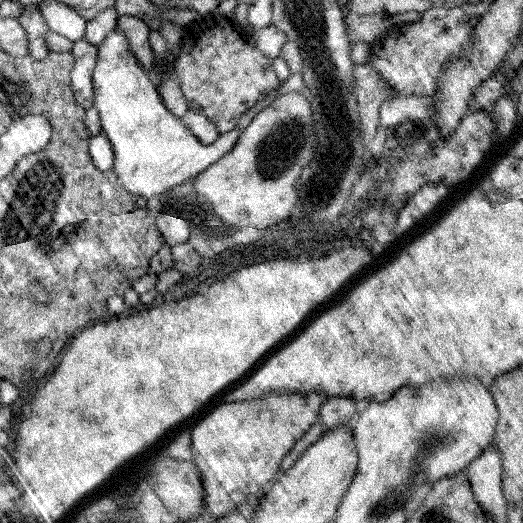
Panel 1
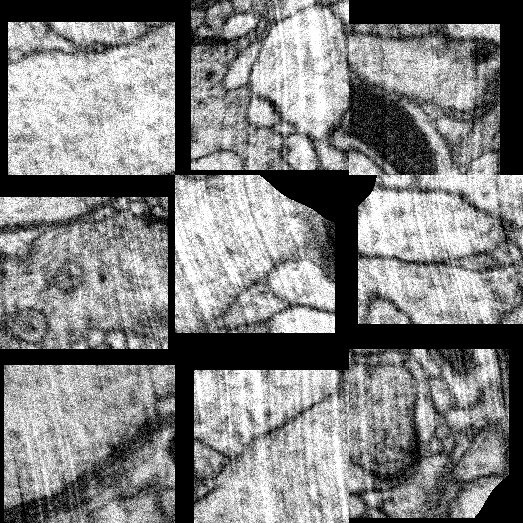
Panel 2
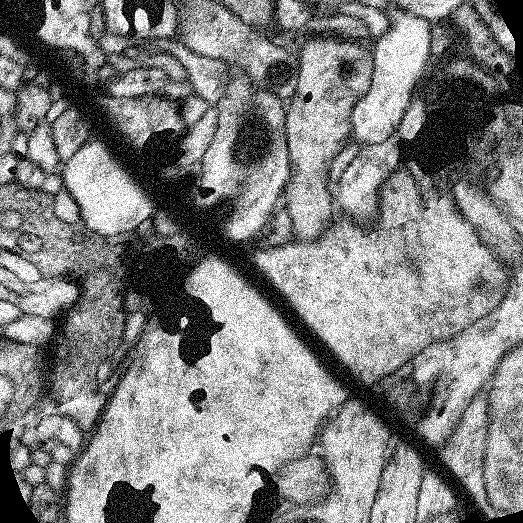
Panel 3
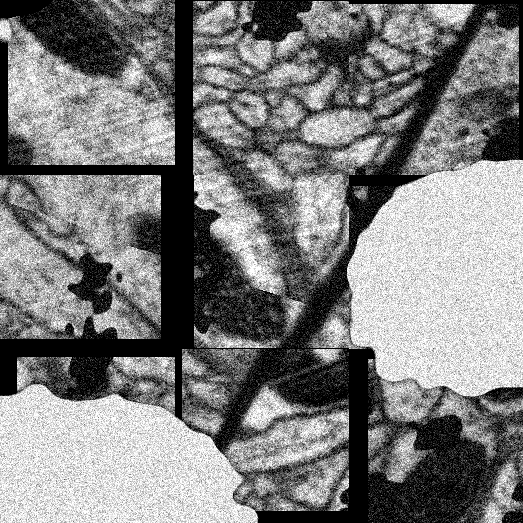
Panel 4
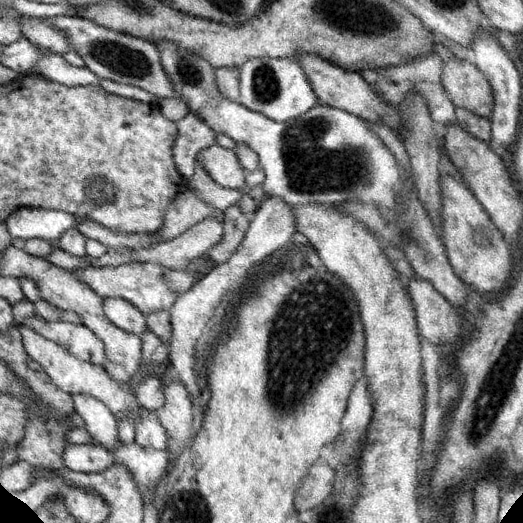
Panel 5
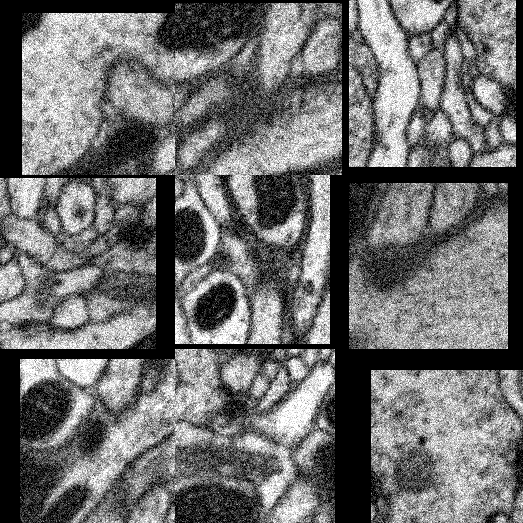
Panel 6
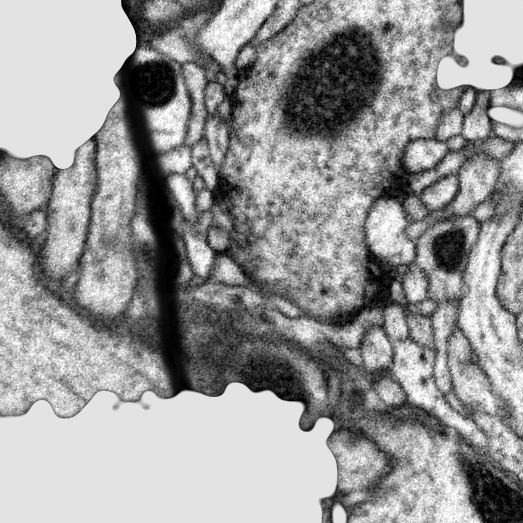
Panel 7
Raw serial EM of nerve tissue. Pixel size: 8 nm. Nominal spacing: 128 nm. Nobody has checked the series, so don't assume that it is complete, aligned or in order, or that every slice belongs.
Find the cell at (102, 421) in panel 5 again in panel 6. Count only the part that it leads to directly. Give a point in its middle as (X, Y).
(399, 85)

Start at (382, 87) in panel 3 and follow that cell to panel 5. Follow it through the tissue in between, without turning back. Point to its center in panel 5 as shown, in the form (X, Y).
(277, 87)

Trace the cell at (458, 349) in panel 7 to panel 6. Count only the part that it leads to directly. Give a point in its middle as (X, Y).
(8, 282)

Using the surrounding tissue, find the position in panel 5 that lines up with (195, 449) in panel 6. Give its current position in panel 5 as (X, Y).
(242, 304)

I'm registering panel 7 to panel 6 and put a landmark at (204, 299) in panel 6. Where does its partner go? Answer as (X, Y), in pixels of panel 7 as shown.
(158, 93)

